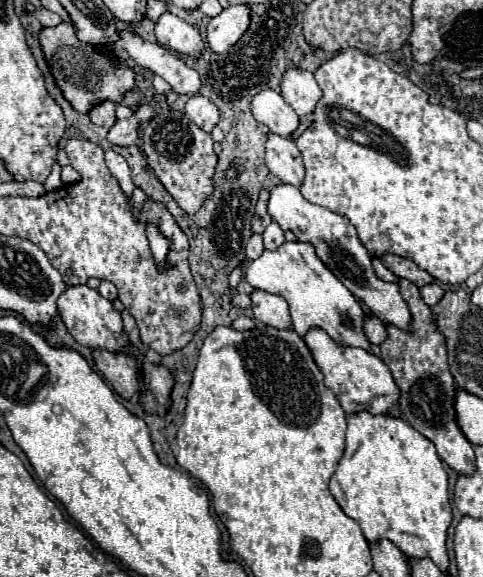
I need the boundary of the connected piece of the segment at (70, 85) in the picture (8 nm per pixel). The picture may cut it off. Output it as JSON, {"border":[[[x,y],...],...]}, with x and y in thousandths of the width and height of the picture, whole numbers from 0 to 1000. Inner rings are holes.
{"border":[[[137,38],[116,49],[91,49],[83,55],[83,76],[99,104],[99,114],[108,118],[108,128],[116,135],[116,146],[133,159],[133,170],[161,194],[182,194],[190,180],[203,180],[215,173],[248,177],[253,166],[277,149],[277,125],[265,114],[257,114],[253,107],[240,107],[236,97],[219,90],[195,87],[186,76],[170,76],[157,66],[153,49]]]}

